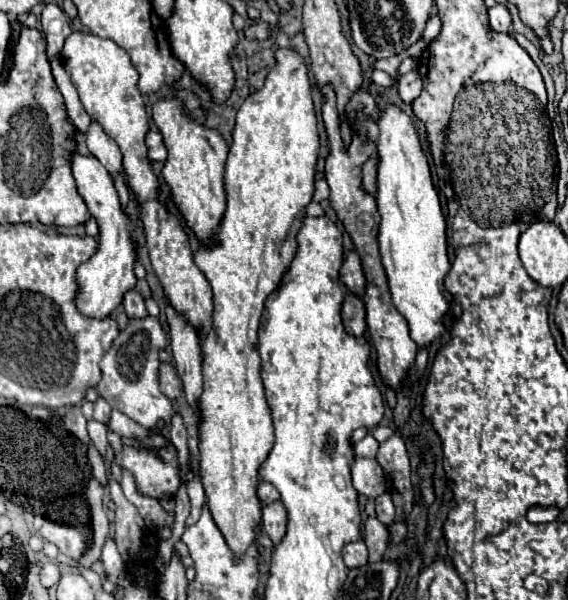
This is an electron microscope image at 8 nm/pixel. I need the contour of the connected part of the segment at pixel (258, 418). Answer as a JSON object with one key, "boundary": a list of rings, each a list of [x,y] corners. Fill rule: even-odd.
{"boundary":[[[277,49],[275,65],[267,73],[263,87],[251,93],[237,111],[233,127],[233,141],[229,145],[225,165],[227,211],[219,231],[215,233],[215,247],[199,247],[195,265],[207,277],[213,289],[213,327],[201,337],[203,349],[203,395],[201,395],[201,479],[207,495],[211,515],[227,539],[229,547],[241,557],[249,545],[255,543],[255,525],[261,519],[261,501],[257,497],[257,471],[269,449],[273,447],[273,423],[269,405],[265,401],[261,383],[261,359],[257,353],[257,329],[263,305],[269,293],[277,289],[281,277],[297,253],[297,233],[307,215],[307,205],[315,193],[315,167],[319,157],[319,135],[315,109],[311,101],[311,83],[305,59],[293,49]]]}

